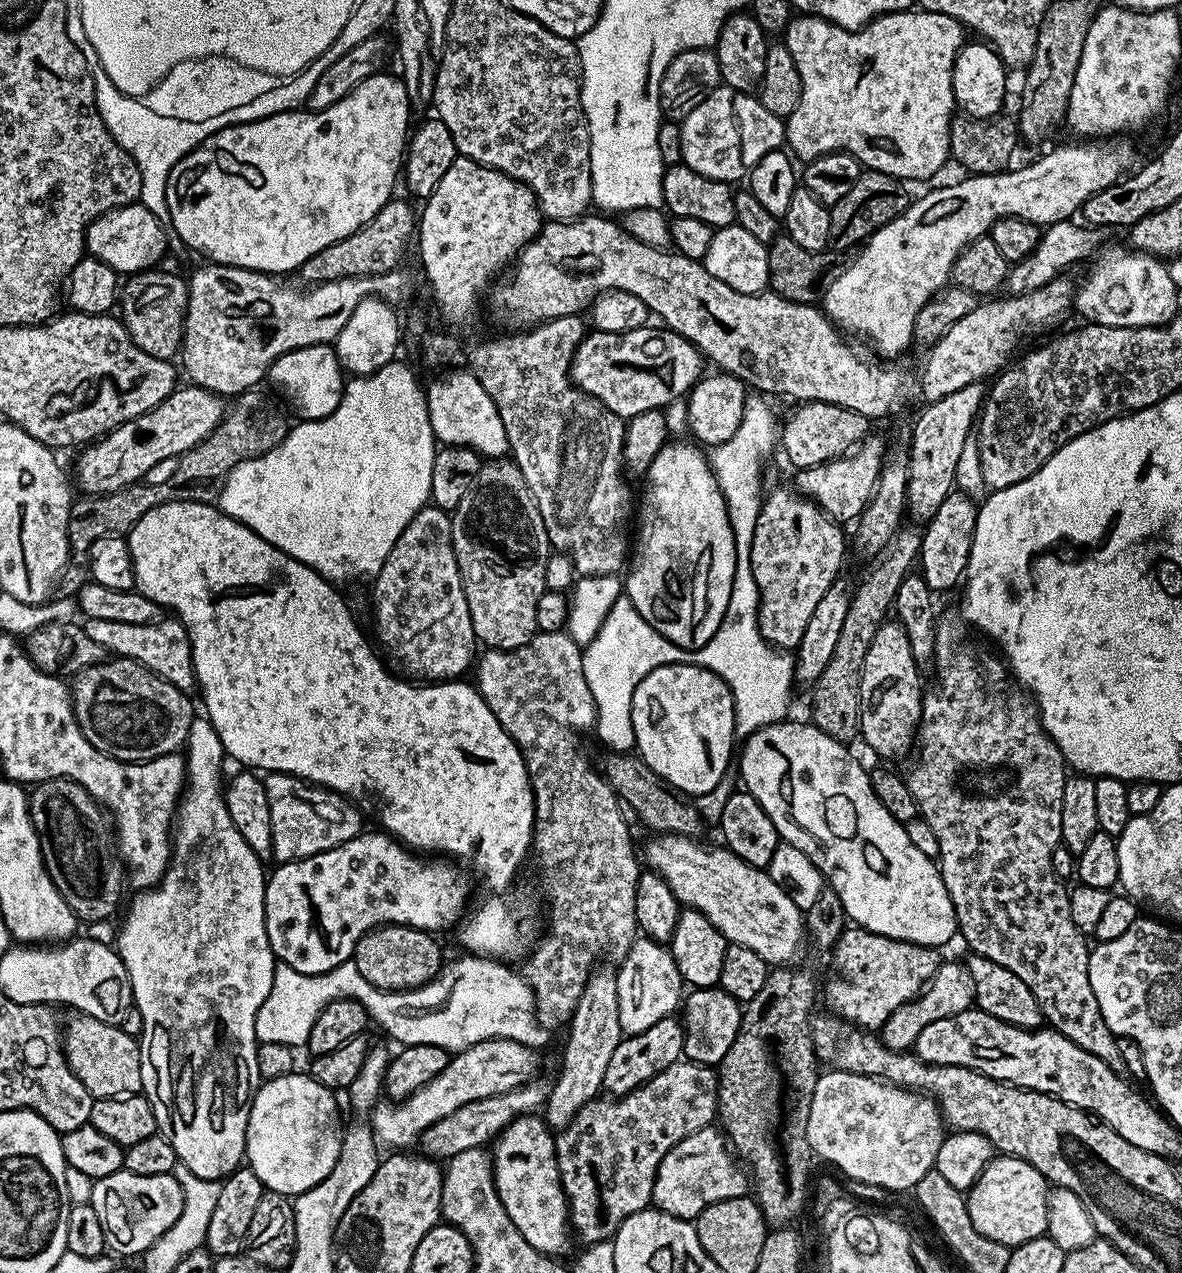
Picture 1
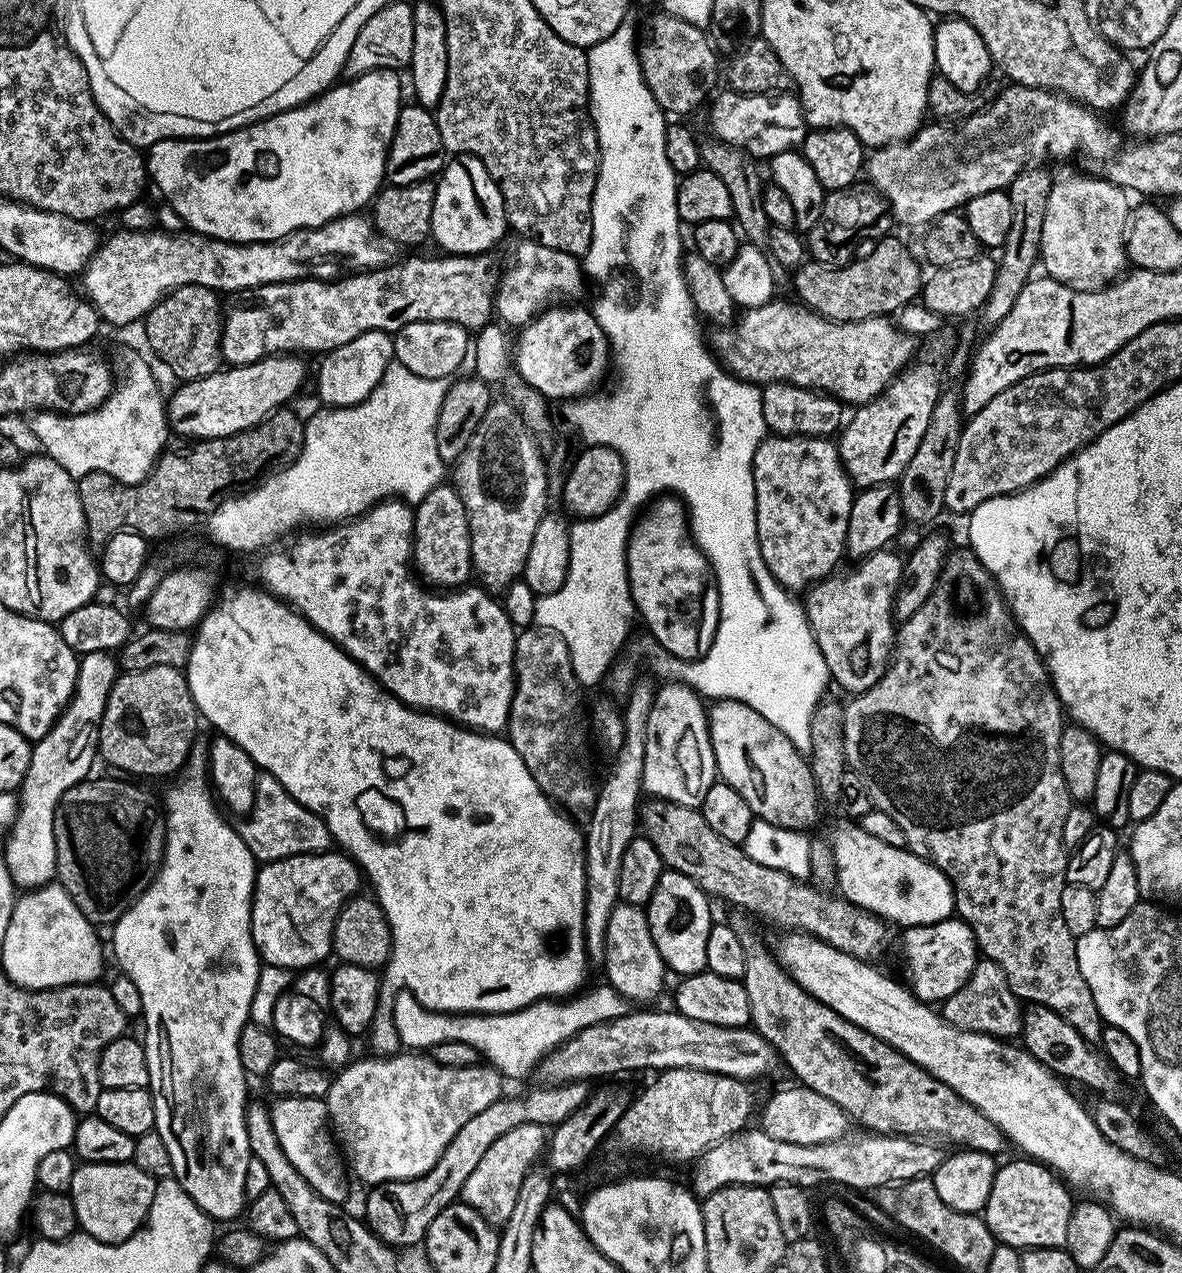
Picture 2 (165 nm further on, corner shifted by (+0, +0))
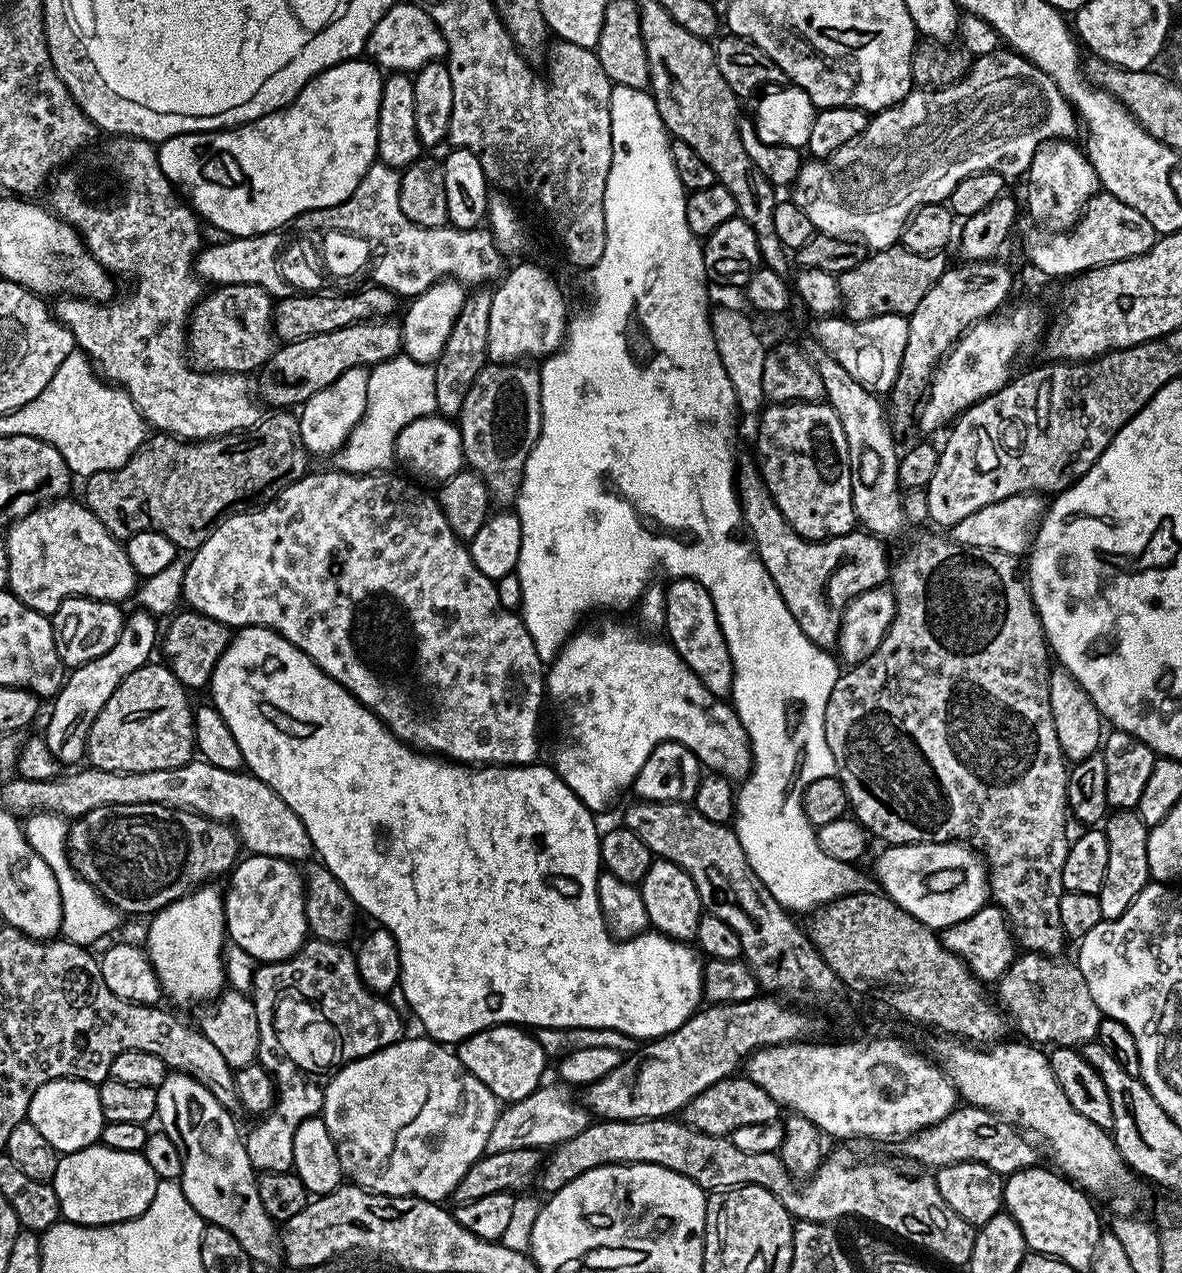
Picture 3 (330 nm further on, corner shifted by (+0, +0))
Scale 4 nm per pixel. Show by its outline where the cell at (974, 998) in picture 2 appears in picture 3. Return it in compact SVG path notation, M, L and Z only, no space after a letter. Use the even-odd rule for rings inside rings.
M1025 951L1017 955L1016 961L1002 974L1002 978L995 985L994 996L999 1007L1006 1013L1009 1021L1021 1032L1025 1041L1036 1046L1059 1046L1062 1048L1076 1048L1091 1044L1096 1040L1098 1026L1102 1013L1098 1002L1094 1002L1090 994L1090 986L1086 986L1086 978L1082 978L1079 963L1072 964L1065 958L1042 956L1038 952Z

